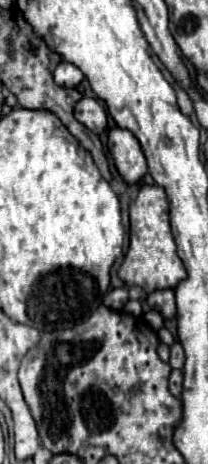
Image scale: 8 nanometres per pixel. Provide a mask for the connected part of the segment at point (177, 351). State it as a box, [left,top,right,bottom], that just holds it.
[171,342,185,368]

